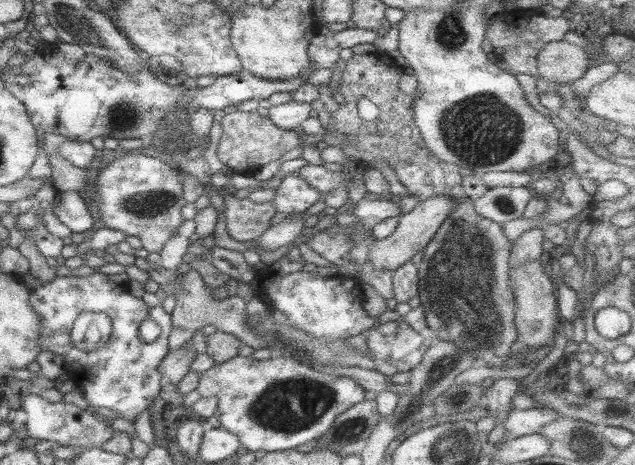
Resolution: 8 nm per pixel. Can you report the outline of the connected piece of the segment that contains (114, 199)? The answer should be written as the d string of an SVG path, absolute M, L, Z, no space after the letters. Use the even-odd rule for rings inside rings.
M131 151L107 163L93 177L95 177L95 183L90 185L84 195L96 216L96 226L115 229L129 237L138 237L141 247L148 253L158 253L167 239L184 222L181 218L181 207L186 201L182 196L180 177L170 167L168 161L155 158L153 154L146 156L144 152Z

